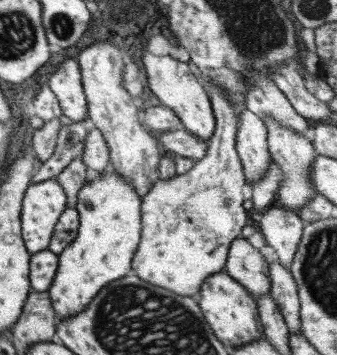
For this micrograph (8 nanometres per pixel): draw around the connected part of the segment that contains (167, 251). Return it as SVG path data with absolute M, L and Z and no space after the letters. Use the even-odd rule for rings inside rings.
M204 83L214 116L214 131L208 139L208 150L199 160L195 160L186 173L174 177L158 179L148 193L140 200L140 237L131 261L131 271L142 281L158 285L172 291L176 296L195 298L198 287L213 272L225 269L230 241L240 237L240 229L249 223L246 210L242 208L242 186L245 177L239 157L235 150L237 118L234 107L226 93L218 85Z

